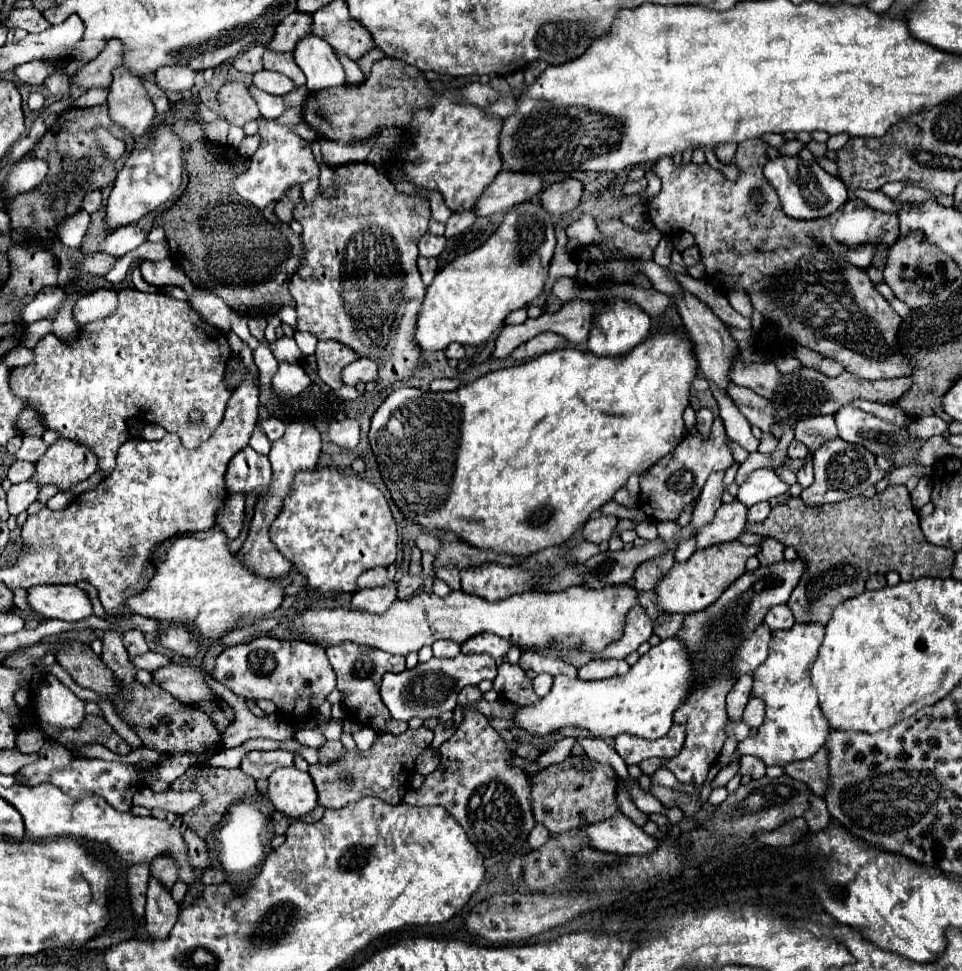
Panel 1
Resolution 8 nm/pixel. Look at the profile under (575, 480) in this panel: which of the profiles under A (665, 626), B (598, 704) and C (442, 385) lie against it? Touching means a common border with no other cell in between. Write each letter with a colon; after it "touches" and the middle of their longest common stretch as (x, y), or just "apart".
A: apart
B: apart
C: touches (444, 391)

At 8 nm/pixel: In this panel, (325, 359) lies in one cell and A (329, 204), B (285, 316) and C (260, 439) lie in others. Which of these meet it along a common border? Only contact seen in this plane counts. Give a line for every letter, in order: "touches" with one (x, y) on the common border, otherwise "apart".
A: touches (342, 344)
B: apart
C: apart

